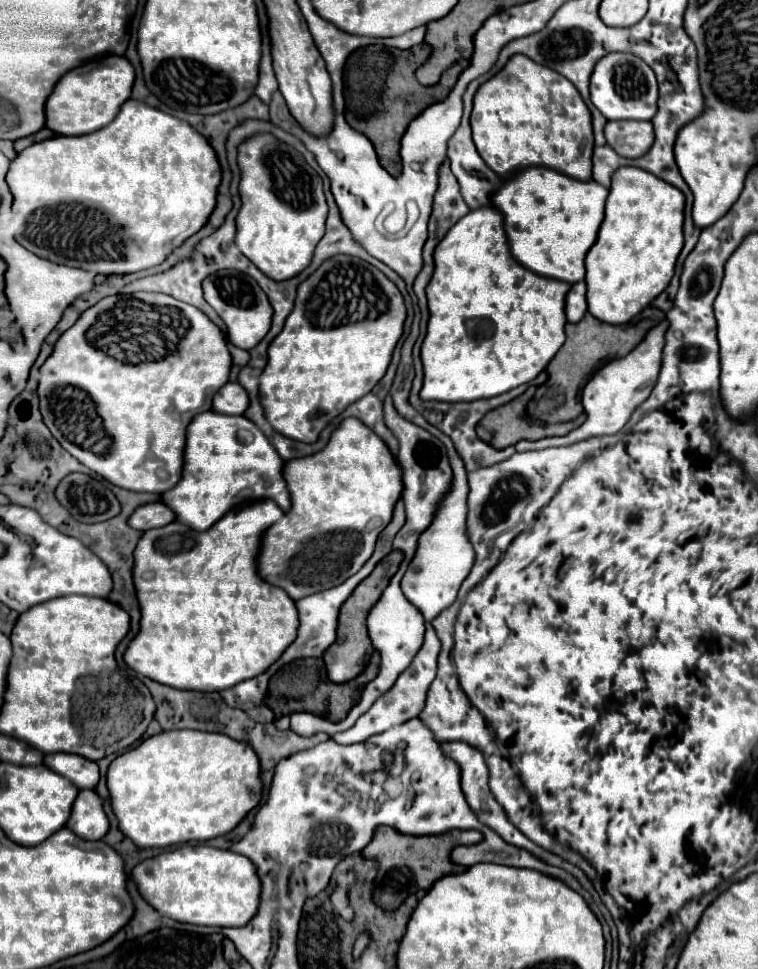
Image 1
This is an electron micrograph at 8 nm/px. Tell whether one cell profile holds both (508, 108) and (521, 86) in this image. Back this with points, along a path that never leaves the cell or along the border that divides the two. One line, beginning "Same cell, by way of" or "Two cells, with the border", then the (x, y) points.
Same cell, by way of (513, 99)

